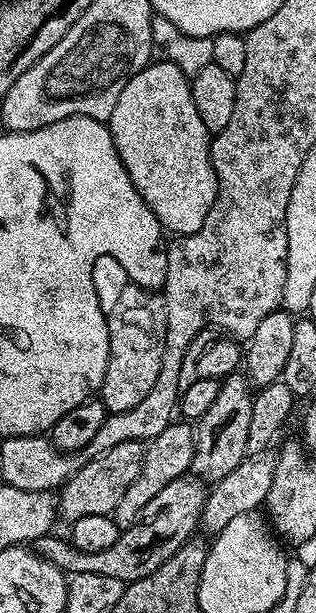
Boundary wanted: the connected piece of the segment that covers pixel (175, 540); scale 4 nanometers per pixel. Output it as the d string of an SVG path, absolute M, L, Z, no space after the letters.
M194 475L173 479L169 487L161 487L161 491L157 491L157 495L145 503L145 511L141 511L137 523L122 530L117 543L113 543L113 547L106 551L81 551L66 536L56 535L38 537L30 542L29 548L68 575L109 575L109 579L121 579L124 583L145 579L153 575L153 571L157 571L157 567L161 567L161 563L172 557L185 542L190 541L200 528L208 492L208 486Z

